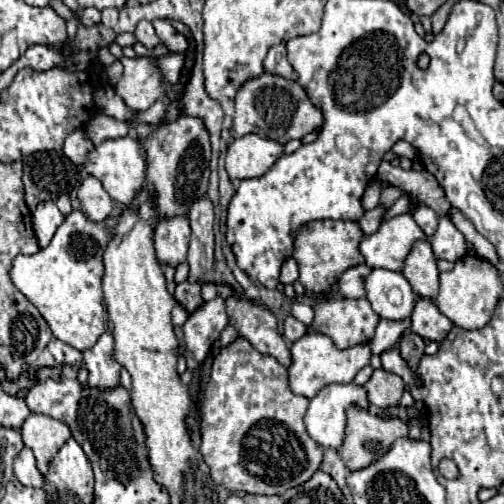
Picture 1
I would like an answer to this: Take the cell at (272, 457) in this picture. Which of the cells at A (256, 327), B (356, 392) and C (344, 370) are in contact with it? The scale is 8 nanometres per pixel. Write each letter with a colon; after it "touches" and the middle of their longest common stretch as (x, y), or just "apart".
A: touches (261, 352)
B: touches (307, 430)
C: touches (290, 389)

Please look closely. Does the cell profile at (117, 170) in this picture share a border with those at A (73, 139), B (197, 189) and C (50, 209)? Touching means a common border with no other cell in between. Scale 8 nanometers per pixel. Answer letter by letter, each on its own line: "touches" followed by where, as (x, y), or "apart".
A: touches (86, 156)
B: touches (144, 157)
C: apart

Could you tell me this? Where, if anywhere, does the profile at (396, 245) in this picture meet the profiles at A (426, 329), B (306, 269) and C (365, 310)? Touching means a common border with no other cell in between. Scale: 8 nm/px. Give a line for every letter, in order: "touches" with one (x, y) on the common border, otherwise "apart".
A: apart
B: touches (360, 250)
C: apart

